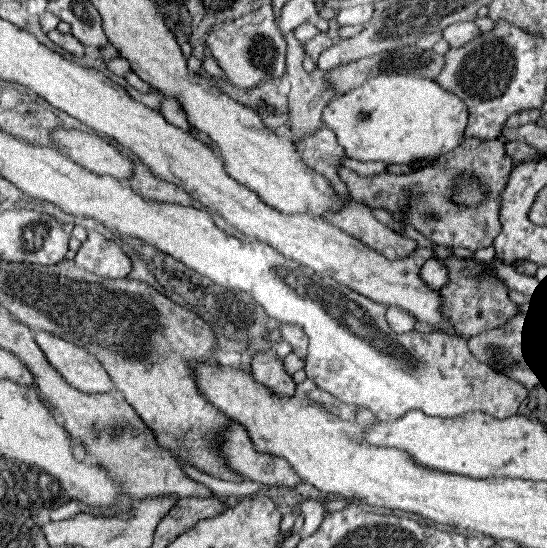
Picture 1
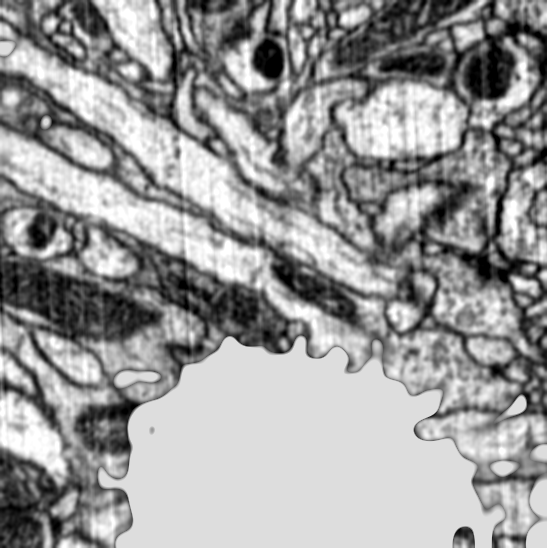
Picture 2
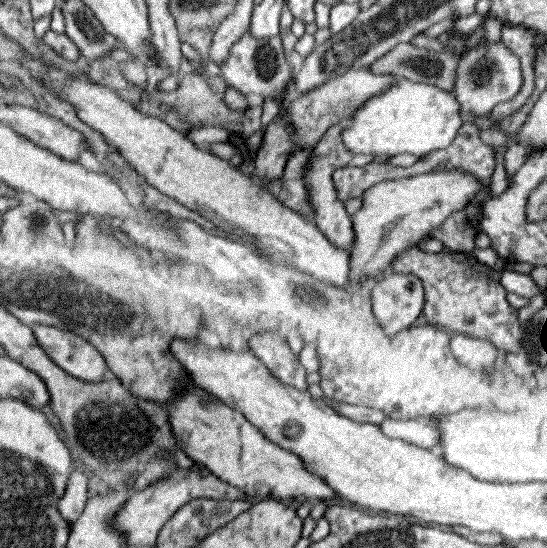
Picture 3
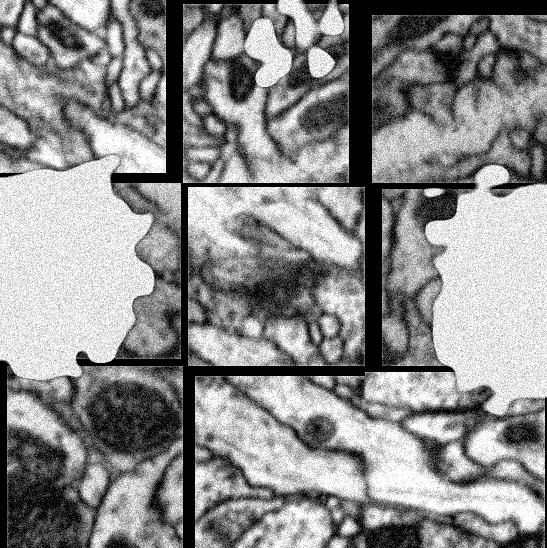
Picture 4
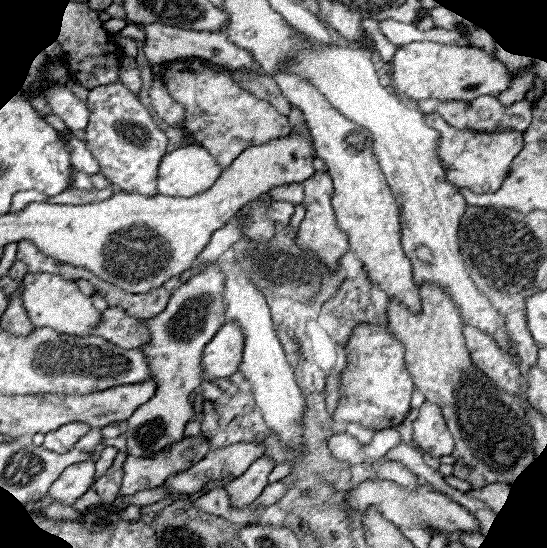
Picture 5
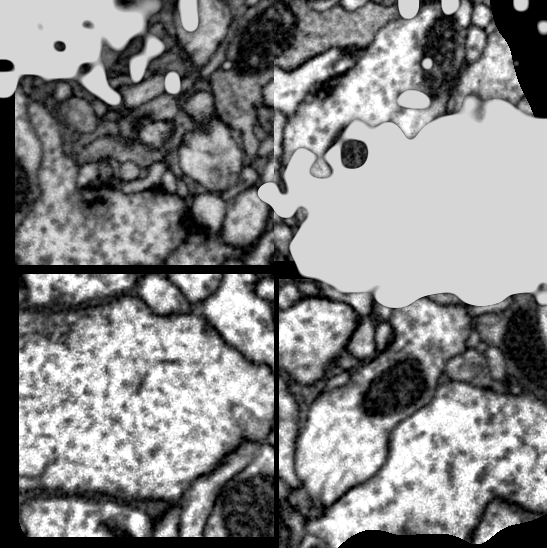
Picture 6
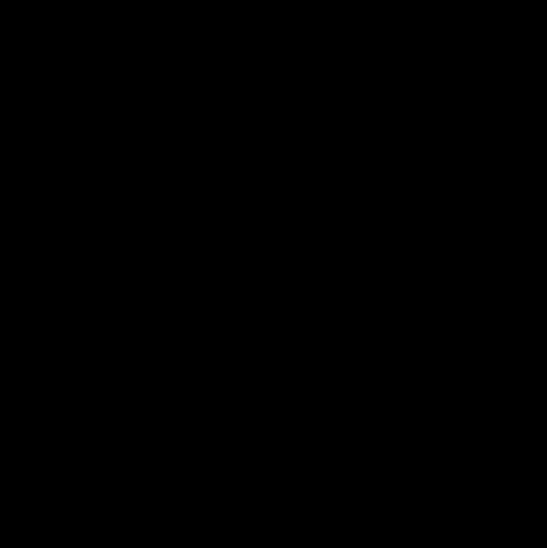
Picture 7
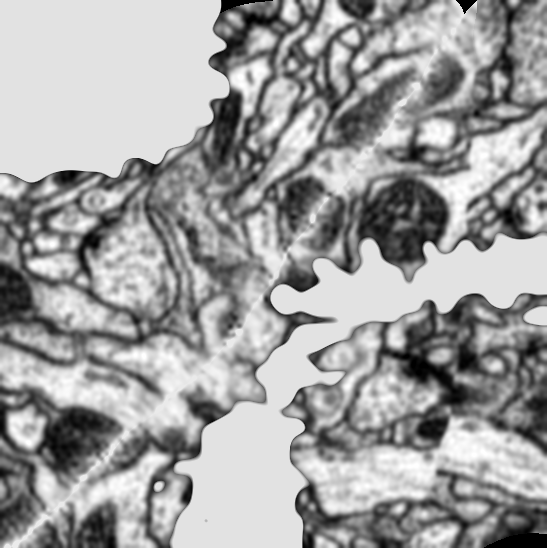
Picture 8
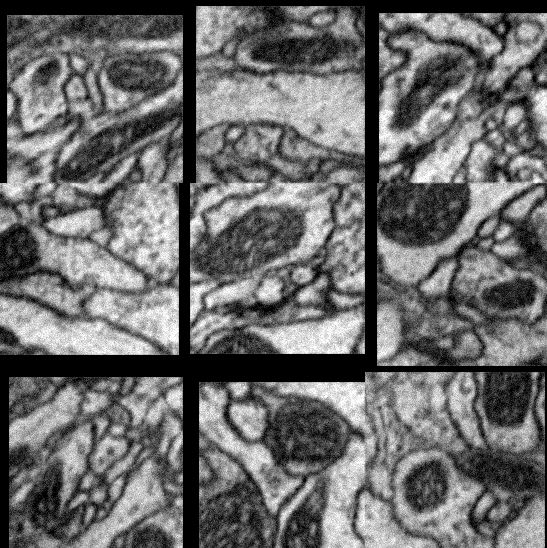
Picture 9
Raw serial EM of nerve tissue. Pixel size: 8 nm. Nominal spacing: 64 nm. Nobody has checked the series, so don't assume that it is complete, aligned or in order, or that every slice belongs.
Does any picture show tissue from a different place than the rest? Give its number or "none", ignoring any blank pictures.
6

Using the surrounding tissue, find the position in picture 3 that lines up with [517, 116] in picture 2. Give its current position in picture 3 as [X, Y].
[508, 114]

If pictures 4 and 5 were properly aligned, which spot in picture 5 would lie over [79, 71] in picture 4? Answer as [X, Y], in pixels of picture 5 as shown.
[283, 528]

